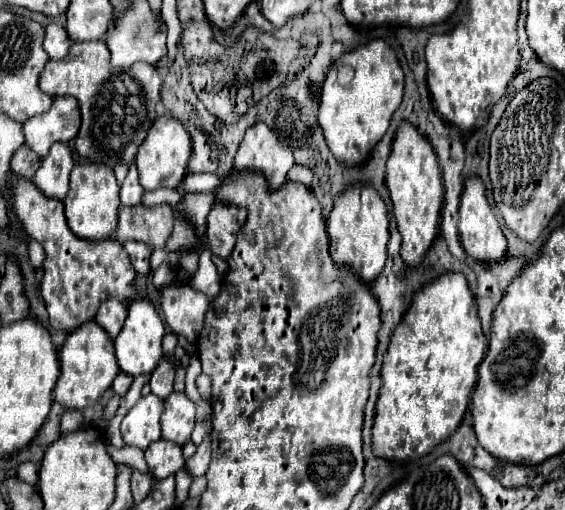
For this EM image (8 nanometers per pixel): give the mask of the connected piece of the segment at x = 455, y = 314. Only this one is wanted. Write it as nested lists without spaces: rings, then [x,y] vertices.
[[[442,274],[418,290],[408,312],[404,314],[404,320],[396,326],[392,342],[384,354],[372,428],[374,452],[386,460],[416,460],[446,440],[458,428],[468,408],[472,388],[478,380],[478,364],[482,362],[486,348],[488,342],[478,318],[476,300],[466,284],[464,274]]]

